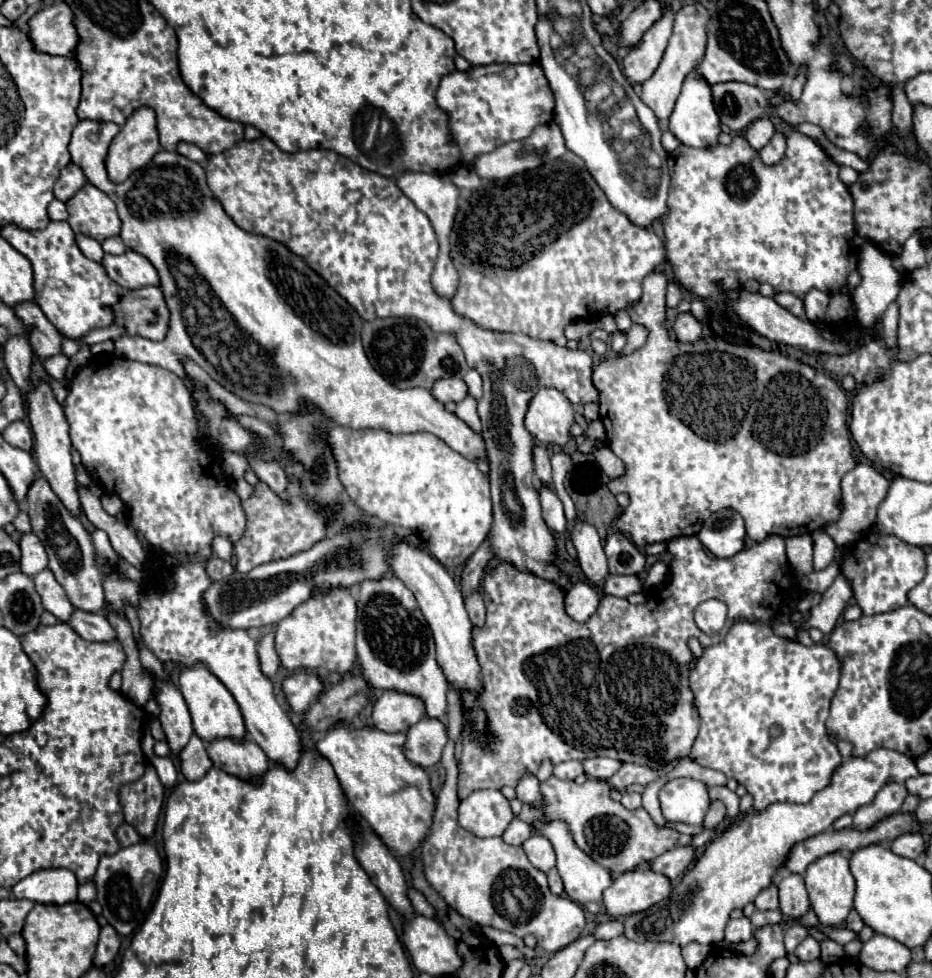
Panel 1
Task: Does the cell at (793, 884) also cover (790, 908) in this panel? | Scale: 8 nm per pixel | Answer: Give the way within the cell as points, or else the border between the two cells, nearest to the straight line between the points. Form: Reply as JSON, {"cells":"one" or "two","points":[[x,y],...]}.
{"cells":"one","points":[[784,886]]}

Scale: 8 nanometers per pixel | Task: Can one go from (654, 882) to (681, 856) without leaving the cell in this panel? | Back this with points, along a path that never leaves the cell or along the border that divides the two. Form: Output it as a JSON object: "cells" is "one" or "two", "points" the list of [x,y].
{"cells":"two","points":[[648,865],[648,867],[652,871],[655,871],[656,873],[662,873],[662,875],[665,875],[669,880],[672,881]]}

